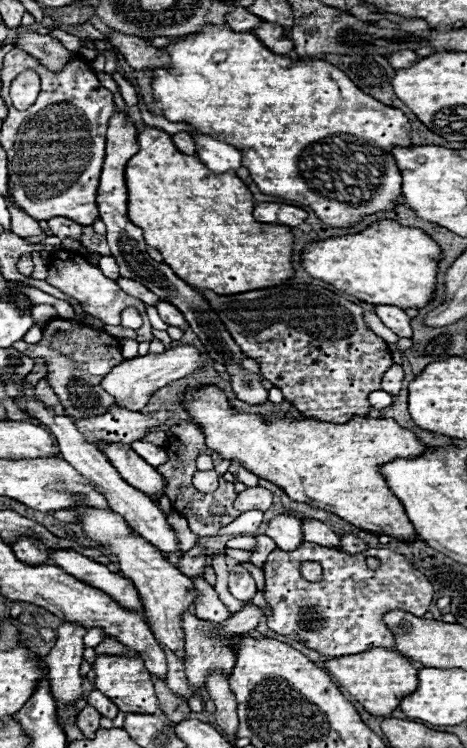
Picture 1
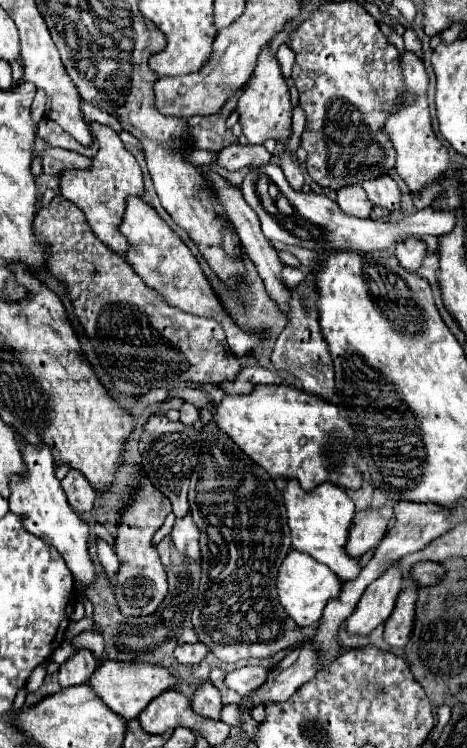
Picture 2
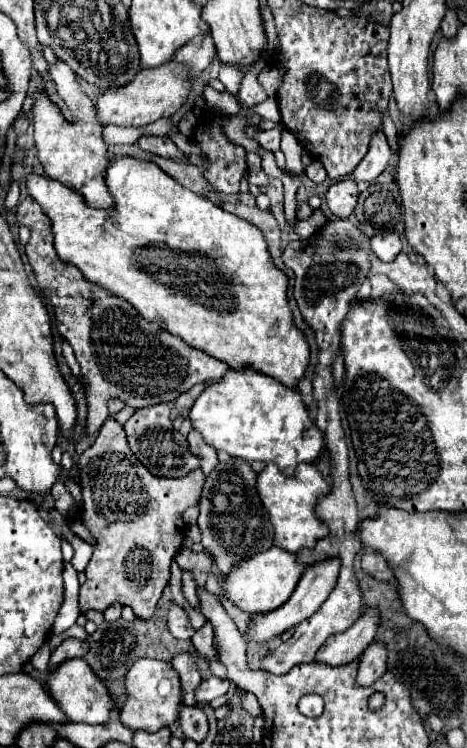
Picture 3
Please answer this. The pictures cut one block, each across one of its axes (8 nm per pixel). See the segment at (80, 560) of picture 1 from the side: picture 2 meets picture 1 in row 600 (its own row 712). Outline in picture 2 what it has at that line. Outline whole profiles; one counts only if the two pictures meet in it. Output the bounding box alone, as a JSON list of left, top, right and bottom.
[90,660,178,720]

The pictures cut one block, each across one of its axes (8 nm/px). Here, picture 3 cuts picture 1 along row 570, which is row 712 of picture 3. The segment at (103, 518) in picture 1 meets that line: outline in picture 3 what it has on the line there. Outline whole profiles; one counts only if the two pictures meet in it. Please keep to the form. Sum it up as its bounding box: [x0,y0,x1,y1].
[122,658,182,732]

